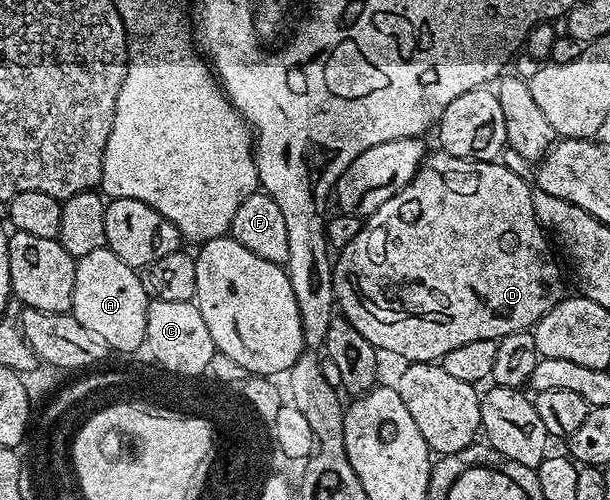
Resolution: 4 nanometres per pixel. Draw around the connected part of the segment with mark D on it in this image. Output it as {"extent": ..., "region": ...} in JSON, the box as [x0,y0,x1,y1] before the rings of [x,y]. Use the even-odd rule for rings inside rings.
{"extent":[332,150,564,364],"region":[[[434,150],[423,160],[422,167],[414,175],[412,182],[392,194],[392,198],[388,198],[388,202],[381,204],[372,215],[365,217],[359,233],[348,242],[346,248],[337,253],[332,264],[336,308],[349,324],[356,326],[356,330],[360,330],[364,338],[368,338],[373,348],[383,353],[391,352],[394,356],[403,356],[403,361],[415,364],[438,362],[444,354],[448,354],[448,350],[456,350],[456,346],[481,340],[499,341],[513,332],[533,329],[545,312],[552,310],[552,306],[564,299],[562,272],[554,261],[550,244],[552,245],[552,240],[547,229],[540,226],[536,210],[532,210],[531,185],[526,185],[512,169],[505,168],[502,162],[456,158],[447,152]]]}

